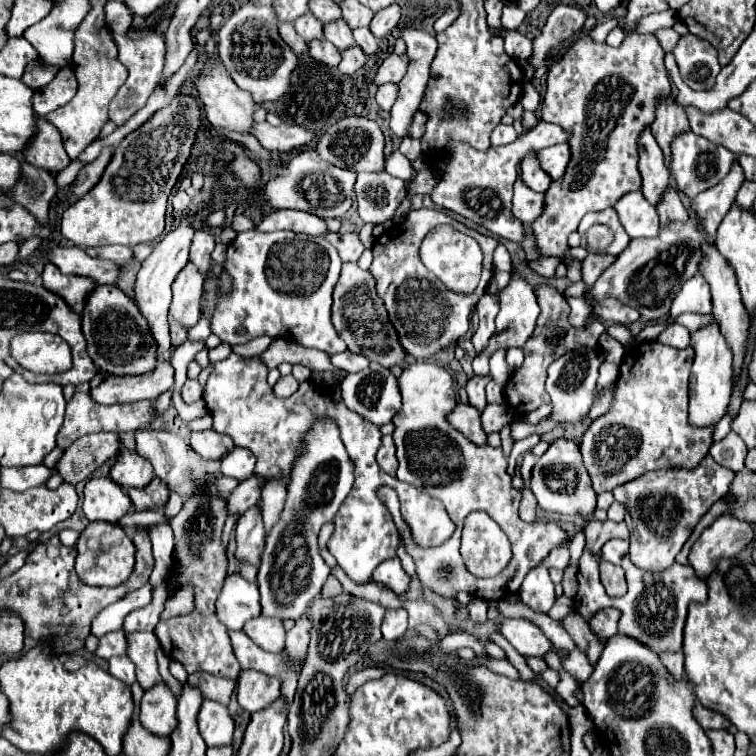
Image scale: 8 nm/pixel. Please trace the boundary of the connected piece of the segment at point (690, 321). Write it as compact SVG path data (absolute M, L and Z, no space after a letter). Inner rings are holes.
M692 313L692 315L680 315L680 317L676 317L676 319L670 319L670 317L668 317L666 323L680 323L680 325L684 325L690 333L694 333L696 329L708 325L710 319L712 319L712 315L696 315L696 313Z

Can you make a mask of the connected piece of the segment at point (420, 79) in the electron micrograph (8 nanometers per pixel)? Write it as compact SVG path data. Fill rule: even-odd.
M406 29L402 33L402 37L408 45L406 53L410 57L410 65L408 65L408 73L398 83L398 87L400 87L398 99L396 99L396 103L390 111L390 115L392 115L390 129L398 137L408 135L412 115L418 111L418 105L422 101L426 83L430 79L430 63L436 55L436 49L438 49L436 39L426 31Z

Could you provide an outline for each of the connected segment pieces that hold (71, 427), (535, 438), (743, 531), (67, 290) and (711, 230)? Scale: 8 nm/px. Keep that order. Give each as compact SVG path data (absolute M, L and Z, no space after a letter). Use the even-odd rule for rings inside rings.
M76 391L72 399L68 401L64 423L60 427L60 435L56 437L56 445L60 449L68 449L78 437L88 433L100 433L100 431L112 431L112 433L124 433L124 431L136 431L140 427L146 427L156 417L156 411L152 407L152 401L136 401L126 405L96 405L90 399L90 393Z
M530 435L530 437L526 437L526 439L522 439L522 441L518 441L514 447L512 447L509 459L508 459L508 468L507 472L510 476L516 475L516 460L518 455L524 455L524 453L528 453L536 443L540 441L540 435Z
M724 513L694 543L690 565L698 577L706 577L716 569L720 559L738 555L752 541L752 537L754 531L750 523Z
M48 263L48 265L44 267L42 285L44 285L48 291L60 295L60 297L72 307L72 311L76 311L78 315L82 315L84 303L88 301L88 295L96 289L96 283L94 283L92 279L62 275L52 263Z
M734 163L730 173L716 187L710 187L692 199L694 215L690 215L686 223L668 223L660 227L660 235L656 235L656 239L632 239L628 247L618 255L618 259L594 283L592 299L600 301L604 297L616 297L622 303L632 305L644 319L664 321L680 287L700 271L702 245L714 243L716 227L732 207L742 181L742 167Z

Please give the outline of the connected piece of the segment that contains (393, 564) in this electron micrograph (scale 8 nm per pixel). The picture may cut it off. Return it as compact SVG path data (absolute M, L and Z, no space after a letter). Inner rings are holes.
M398 557L380 563L380 567L376 567L376 571L372 573L372 581L388 587L396 595L404 595L410 587L410 575L402 569Z

